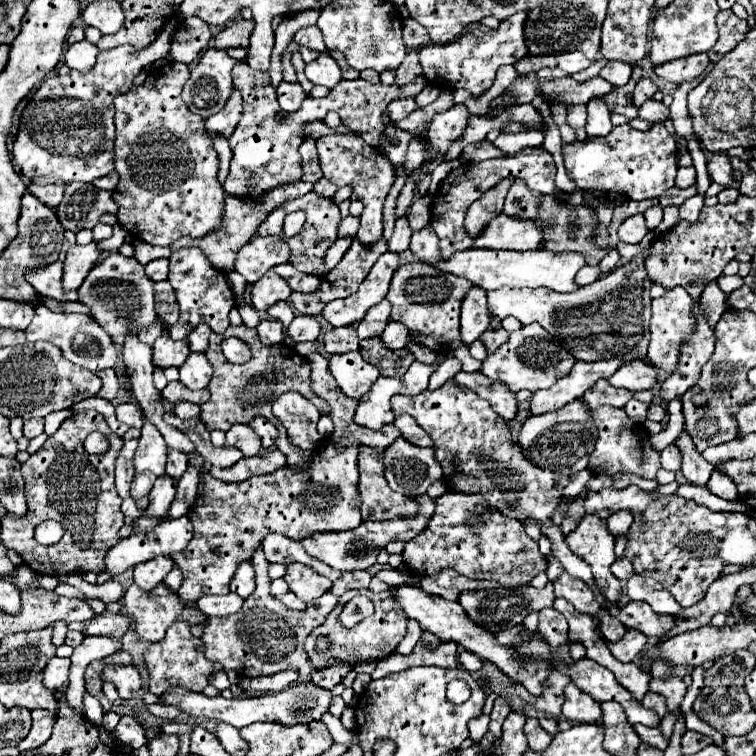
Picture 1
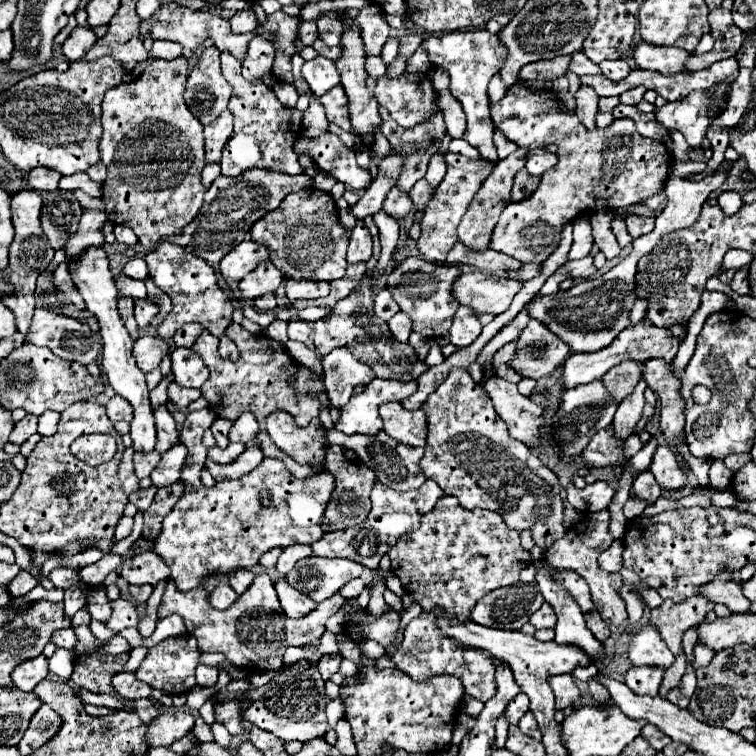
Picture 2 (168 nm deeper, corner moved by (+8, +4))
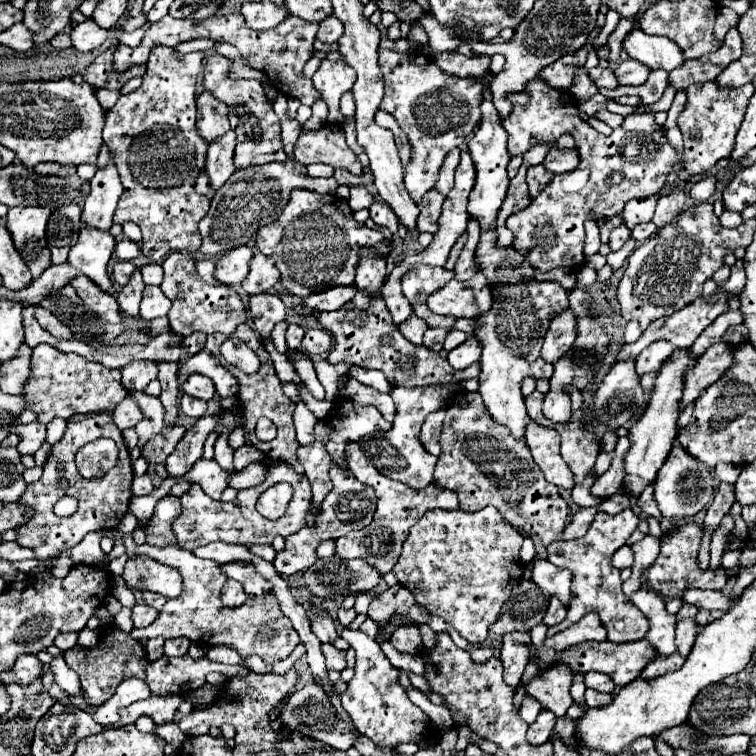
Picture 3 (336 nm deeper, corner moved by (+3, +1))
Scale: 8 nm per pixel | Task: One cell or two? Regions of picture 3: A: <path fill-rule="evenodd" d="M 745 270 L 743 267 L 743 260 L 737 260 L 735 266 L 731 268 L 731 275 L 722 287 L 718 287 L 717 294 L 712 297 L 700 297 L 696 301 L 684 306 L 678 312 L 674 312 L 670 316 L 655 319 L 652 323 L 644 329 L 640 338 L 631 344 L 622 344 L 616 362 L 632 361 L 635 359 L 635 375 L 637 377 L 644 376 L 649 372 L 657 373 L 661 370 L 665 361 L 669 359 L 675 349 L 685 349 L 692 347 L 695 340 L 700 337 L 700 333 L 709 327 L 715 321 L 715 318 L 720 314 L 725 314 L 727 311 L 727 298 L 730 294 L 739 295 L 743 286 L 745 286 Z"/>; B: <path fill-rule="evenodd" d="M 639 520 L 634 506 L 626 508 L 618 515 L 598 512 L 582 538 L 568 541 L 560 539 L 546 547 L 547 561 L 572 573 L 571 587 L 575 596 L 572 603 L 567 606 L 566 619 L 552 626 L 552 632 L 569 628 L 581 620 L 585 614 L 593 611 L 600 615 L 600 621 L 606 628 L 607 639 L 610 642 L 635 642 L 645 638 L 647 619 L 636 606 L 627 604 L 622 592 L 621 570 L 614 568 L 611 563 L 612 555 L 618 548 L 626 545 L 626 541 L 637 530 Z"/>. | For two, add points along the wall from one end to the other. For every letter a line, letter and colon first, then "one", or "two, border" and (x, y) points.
A: two, border (675, 348), (667, 341), (658, 340), (648, 345), (634, 358)
B: one

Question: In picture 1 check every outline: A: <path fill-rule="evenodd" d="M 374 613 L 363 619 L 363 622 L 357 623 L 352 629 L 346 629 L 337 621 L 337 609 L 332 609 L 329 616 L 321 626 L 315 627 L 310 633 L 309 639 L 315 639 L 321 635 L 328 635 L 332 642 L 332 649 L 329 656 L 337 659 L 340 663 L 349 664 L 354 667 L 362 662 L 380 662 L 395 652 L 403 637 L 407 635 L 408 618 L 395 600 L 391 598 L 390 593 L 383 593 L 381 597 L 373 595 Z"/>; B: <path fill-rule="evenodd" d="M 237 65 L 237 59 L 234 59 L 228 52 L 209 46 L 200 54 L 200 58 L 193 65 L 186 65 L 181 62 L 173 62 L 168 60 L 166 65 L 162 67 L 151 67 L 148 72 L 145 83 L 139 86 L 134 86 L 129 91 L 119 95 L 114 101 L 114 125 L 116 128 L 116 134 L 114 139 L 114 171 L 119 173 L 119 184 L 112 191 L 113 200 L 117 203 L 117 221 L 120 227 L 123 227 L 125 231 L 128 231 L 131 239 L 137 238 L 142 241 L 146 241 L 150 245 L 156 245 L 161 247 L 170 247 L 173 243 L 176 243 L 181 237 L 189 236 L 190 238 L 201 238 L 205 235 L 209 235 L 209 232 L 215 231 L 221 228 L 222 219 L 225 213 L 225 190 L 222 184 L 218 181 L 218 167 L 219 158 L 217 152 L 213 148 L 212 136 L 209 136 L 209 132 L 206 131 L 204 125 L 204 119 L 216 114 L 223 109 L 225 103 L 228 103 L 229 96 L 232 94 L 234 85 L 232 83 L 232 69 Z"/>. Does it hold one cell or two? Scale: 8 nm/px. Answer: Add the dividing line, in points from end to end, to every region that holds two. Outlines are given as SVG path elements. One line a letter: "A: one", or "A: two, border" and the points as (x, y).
A: one
B: two, border (191, 65), (180, 97), (184, 104), (203, 120)

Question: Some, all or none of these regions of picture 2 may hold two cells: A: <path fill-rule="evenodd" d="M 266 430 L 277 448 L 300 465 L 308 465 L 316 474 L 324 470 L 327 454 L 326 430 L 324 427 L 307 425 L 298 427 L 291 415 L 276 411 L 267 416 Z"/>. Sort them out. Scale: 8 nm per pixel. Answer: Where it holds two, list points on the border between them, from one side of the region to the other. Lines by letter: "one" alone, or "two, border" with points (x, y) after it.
A: one

